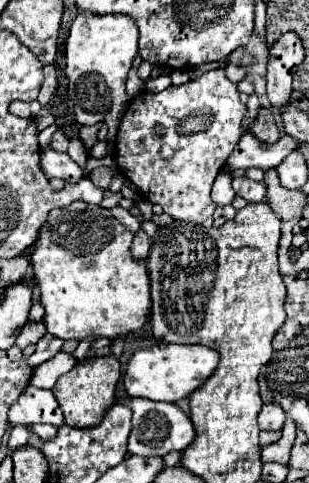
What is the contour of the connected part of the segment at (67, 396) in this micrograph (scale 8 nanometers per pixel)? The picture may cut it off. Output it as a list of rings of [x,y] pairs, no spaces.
[[[93,356],[91,360],[79,362],[67,374],[63,374],[53,388],[53,394],[63,410],[65,424],[75,428],[97,426],[105,410],[115,402],[115,388],[119,378],[121,378],[121,364],[113,356]]]

